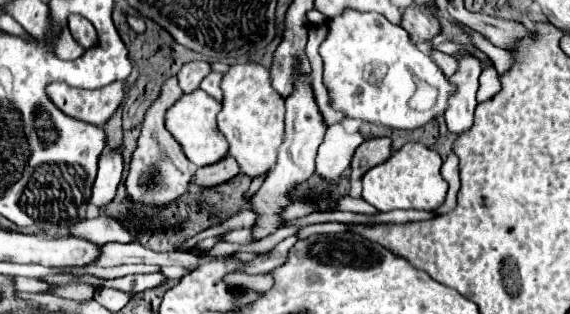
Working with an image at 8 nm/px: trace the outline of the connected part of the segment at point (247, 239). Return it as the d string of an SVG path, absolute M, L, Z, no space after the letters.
M240 228L240 230L232 230L224 240L226 242L236 242L236 244L252 244L252 234L250 234L250 230Z

